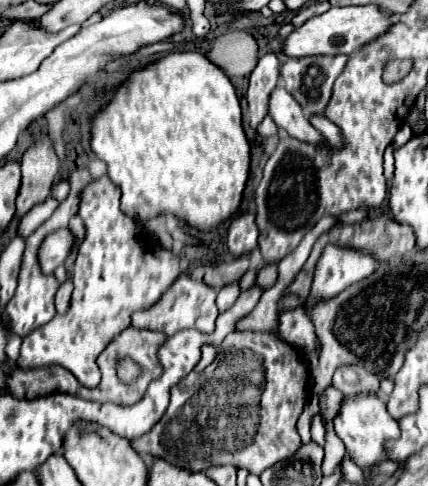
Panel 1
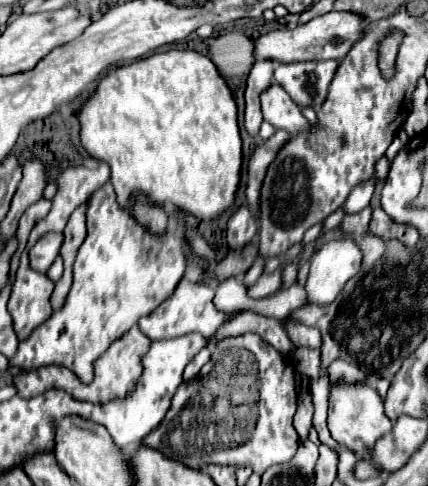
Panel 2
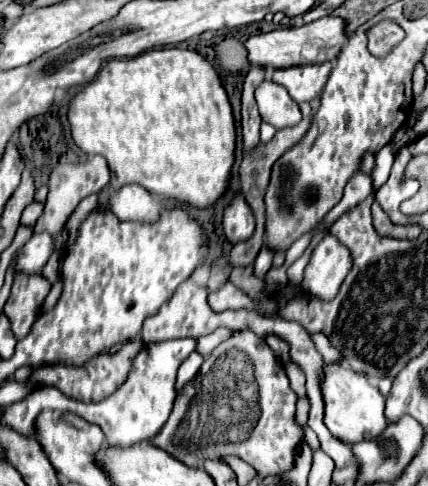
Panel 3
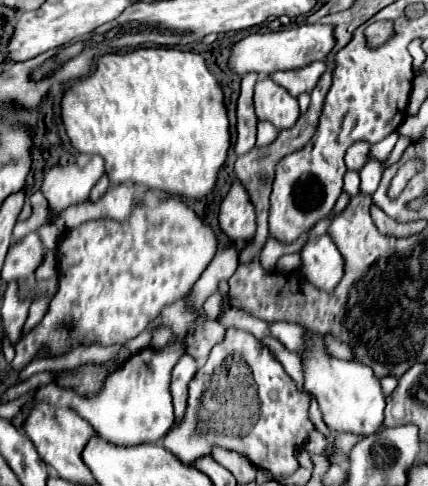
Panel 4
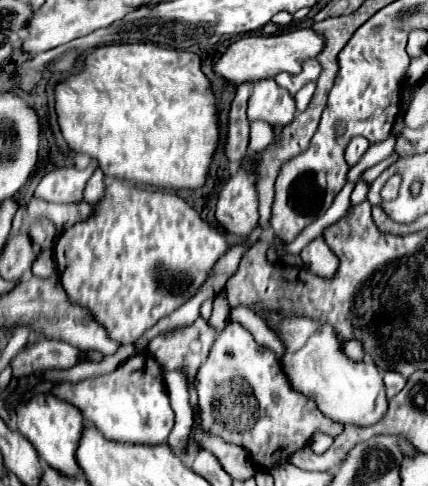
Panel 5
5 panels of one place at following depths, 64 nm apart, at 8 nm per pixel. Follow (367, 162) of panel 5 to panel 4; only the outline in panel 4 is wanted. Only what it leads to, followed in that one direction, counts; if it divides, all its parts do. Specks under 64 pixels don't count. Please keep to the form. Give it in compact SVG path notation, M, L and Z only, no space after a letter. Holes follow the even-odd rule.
M392 133L379 143L371 145L369 159L386 160L400 137L398 135L398 133ZM348 170L344 176L344 192L354 198L360 194L360 174L356 170Z

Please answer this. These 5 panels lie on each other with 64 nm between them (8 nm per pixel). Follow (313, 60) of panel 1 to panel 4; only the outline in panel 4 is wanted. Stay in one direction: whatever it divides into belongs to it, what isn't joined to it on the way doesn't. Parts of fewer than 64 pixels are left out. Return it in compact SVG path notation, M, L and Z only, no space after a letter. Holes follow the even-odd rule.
M316 62L316 64L308 64L304 68L298 70L288 70L288 72L274 72L272 80L276 84L280 84L282 88L286 88L294 98L298 98L304 92L312 92L320 80L320 76L326 72L326 64L324 62Z

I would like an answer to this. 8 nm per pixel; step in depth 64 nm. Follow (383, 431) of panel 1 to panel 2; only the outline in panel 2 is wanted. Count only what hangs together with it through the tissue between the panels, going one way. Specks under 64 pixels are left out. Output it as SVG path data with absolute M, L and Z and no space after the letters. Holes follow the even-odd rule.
M340 384L330 390L328 428L332 432L332 438L340 442L344 448L352 450L362 458L370 458L376 440L392 432L392 420L384 414L384 400L374 388L370 388L368 384L356 384L356 386Z

